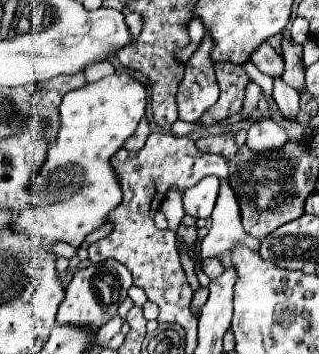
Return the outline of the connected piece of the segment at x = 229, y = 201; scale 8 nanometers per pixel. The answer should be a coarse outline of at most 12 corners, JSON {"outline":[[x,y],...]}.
{"outline":[[221,179],[201,257],[229,251],[235,241],[259,249],[247,237],[235,193]]}

